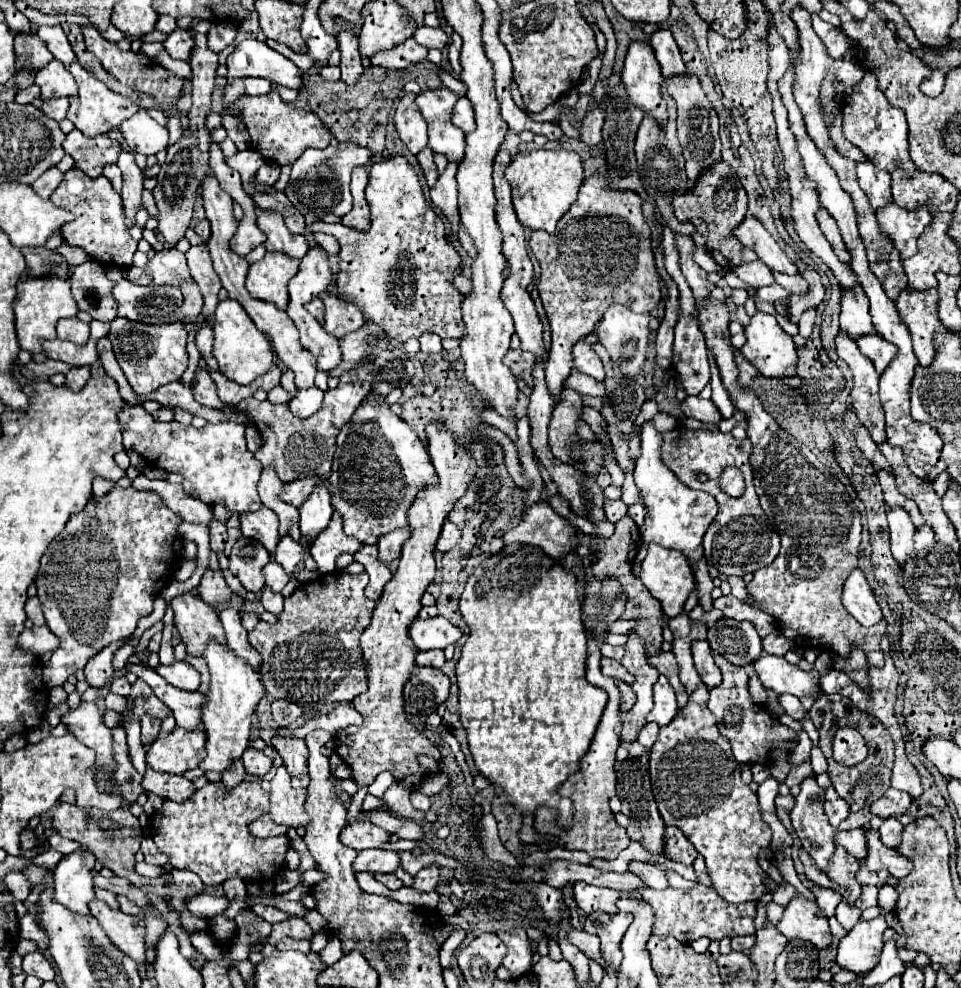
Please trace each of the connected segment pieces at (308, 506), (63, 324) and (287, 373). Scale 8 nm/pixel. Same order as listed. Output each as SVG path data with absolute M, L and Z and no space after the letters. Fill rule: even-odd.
M318 479L318 485L314 487L314 491L310 493L310 497L304 501L304 505L300 507L300 531L302 535L310 535L310 537L316 537L320 531L324 531L332 519L332 505L330 505L330 493L328 493L328 487L326 485L320 485L320 479Z
M78 317L62 319L62 321L58 321L58 337L84 345L90 337L90 327L88 327L88 323L82 323Z
M282 367L282 379L280 379L280 385L282 385L292 397L298 393L298 389L296 389L296 385L294 385L294 373L292 373L290 369L286 369L286 367Z

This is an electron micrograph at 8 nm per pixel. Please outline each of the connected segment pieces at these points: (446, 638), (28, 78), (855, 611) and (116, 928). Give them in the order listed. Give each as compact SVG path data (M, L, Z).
M440 615L432 619L414 619L408 627L408 633L418 651L444 649L448 645L454 645L464 635L460 627L454 627Z
M30 27L26 33L14 35L14 53L16 53L16 65L18 73L14 75L16 87L24 89L34 83L34 73L42 69L42 65L50 63L54 55L42 45L42 39L36 35L36 29Z
M854 569L844 585L842 603L848 609L848 613L864 627L872 627L878 621L882 621L880 605L874 599L874 593L860 569Z
M100 899L90 901L90 913L98 919L110 941L114 941L120 951L136 959L138 965L144 961L144 925L138 925L132 915L110 909Z

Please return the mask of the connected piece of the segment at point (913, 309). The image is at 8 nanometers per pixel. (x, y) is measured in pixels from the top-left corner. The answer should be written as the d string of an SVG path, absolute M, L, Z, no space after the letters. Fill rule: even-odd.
M902 289L896 301L898 313L906 327L910 327L910 335L914 341L914 353L922 367L930 365L934 359L934 333L942 331L944 325L938 319L938 291L926 289Z

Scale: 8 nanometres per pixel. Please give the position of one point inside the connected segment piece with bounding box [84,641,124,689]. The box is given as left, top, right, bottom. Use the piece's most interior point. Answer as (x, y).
(98, 671)

